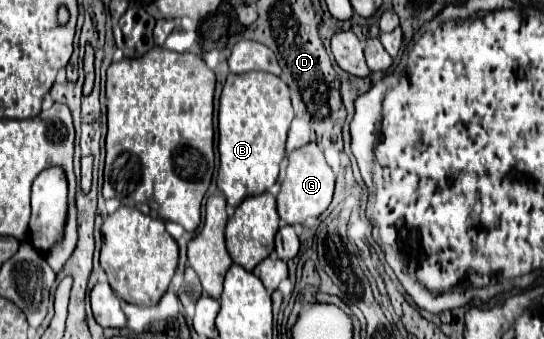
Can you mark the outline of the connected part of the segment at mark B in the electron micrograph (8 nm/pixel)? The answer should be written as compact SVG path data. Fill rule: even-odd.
M268 72L228 74L218 108L220 168L216 184L230 206L240 206L244 198L266 192L276 182L292 118L290 92L278 76Z

